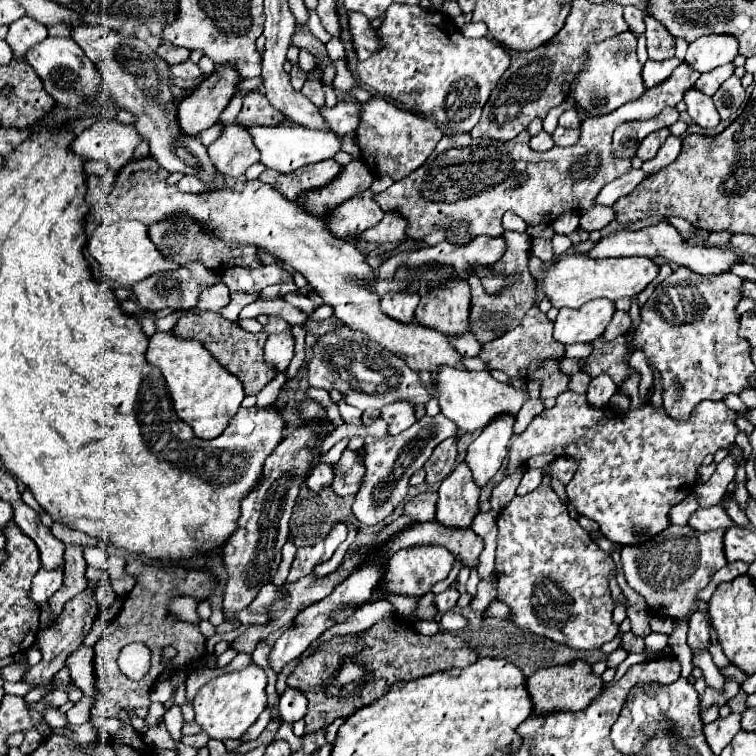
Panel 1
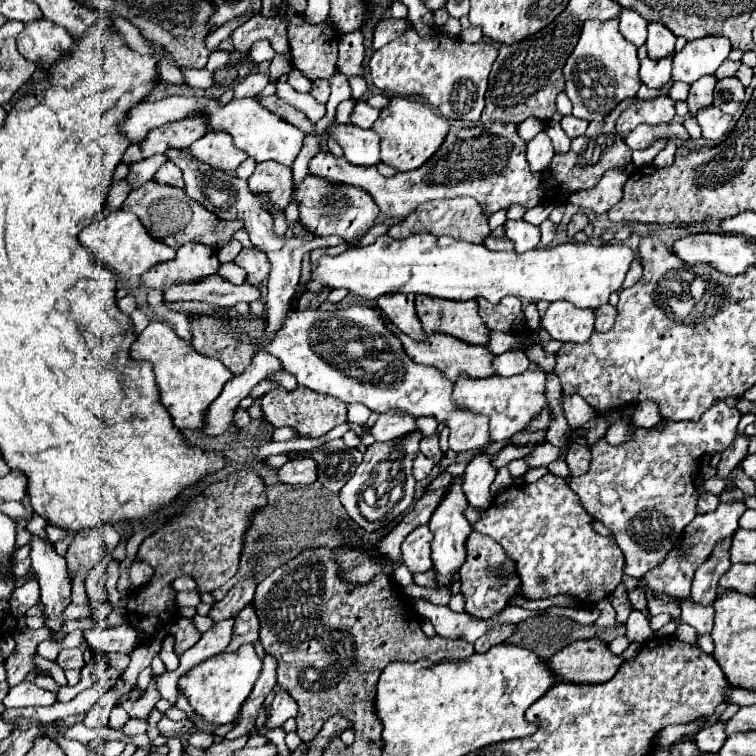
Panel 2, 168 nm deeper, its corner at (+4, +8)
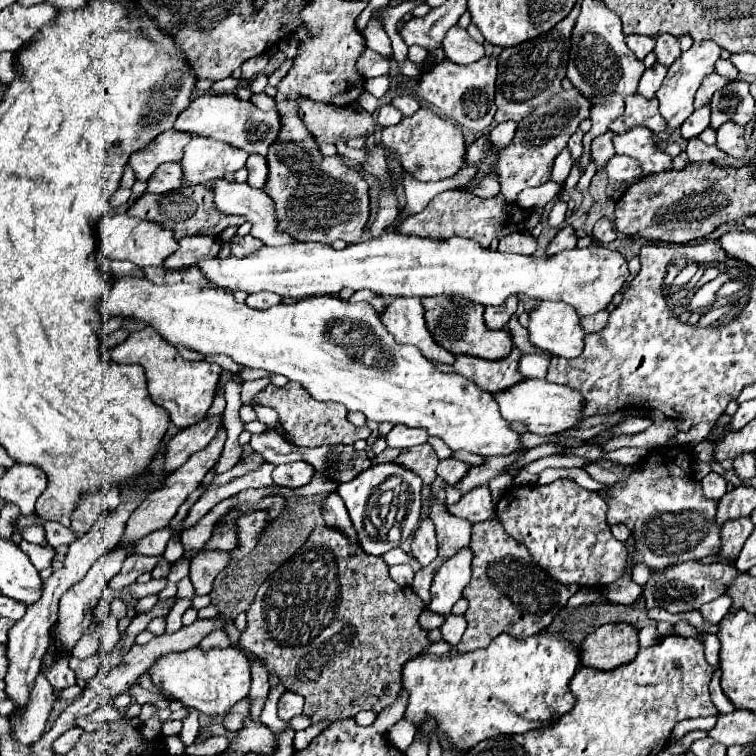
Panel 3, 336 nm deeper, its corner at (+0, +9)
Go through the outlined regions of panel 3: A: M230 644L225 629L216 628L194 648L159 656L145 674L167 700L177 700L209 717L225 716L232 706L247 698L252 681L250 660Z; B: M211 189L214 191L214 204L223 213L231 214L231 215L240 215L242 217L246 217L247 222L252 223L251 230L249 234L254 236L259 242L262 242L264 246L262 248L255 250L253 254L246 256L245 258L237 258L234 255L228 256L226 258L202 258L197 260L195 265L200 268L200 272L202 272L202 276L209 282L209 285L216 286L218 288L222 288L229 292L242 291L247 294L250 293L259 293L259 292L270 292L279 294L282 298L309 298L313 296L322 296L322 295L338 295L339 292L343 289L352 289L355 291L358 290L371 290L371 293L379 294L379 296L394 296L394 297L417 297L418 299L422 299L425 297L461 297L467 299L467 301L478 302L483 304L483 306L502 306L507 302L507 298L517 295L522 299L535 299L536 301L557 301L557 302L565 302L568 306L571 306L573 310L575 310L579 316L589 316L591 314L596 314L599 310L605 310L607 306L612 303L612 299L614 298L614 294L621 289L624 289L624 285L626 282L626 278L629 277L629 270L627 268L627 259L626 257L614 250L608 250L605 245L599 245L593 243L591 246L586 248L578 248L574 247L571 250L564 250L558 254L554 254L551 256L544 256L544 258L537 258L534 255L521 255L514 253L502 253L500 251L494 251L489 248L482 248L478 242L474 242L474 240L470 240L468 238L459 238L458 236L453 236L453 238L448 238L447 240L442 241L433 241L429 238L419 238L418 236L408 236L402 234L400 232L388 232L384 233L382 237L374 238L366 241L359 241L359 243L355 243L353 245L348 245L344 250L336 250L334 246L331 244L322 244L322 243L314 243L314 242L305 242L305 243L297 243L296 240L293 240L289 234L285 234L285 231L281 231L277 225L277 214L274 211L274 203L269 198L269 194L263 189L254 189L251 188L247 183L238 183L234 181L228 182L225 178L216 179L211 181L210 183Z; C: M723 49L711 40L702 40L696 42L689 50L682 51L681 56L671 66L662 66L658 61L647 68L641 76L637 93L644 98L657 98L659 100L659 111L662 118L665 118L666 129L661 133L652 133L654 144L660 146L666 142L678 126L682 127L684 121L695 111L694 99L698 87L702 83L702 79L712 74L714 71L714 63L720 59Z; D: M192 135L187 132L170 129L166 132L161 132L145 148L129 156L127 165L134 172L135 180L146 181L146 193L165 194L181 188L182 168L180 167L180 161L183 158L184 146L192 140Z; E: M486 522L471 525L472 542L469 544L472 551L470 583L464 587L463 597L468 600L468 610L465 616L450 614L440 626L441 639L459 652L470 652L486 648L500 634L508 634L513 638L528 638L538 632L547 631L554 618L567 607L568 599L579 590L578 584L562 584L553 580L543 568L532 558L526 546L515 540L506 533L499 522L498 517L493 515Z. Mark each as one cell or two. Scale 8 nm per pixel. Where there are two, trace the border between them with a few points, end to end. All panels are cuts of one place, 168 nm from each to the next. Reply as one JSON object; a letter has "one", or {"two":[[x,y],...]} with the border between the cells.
{"A":{"two":[[198,646],[203,649],[208,649],[212,646],[229,647]]},"B":{"two":[[296,243],[280,245],[264,246]]},"C":{"two":[[667,67],[661,82],[655,96]]},"D":{"two":[[179,163],[174,161],[164,162],[144,180]]},"E":{"two":[[465,616],[465,628],[455,647]]}}

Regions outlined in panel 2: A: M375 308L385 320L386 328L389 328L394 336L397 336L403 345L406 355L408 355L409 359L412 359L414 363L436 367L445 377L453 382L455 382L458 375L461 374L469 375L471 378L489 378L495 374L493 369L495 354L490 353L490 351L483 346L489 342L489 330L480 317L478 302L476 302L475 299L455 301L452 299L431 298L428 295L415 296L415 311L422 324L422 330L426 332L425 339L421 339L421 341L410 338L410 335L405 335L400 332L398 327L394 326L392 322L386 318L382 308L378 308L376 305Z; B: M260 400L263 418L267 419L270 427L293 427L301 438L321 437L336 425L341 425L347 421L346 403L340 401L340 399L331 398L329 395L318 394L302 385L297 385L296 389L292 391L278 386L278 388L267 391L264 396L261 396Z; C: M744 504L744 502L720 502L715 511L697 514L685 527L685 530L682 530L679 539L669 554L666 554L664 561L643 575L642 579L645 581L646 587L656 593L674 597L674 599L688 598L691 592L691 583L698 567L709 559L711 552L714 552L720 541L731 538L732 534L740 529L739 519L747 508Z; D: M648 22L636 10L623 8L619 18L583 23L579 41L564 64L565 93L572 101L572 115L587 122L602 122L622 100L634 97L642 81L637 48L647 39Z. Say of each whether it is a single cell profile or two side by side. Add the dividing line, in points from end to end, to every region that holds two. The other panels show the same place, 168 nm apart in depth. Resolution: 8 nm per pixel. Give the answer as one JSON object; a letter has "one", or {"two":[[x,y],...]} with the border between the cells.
{"A":{"two":[[426,334],[435,332],[449,334],[461,341],[482,346]]},"B":"one","C":"one","D":{"two":[[619,18],[618,30],[637,47]]}}

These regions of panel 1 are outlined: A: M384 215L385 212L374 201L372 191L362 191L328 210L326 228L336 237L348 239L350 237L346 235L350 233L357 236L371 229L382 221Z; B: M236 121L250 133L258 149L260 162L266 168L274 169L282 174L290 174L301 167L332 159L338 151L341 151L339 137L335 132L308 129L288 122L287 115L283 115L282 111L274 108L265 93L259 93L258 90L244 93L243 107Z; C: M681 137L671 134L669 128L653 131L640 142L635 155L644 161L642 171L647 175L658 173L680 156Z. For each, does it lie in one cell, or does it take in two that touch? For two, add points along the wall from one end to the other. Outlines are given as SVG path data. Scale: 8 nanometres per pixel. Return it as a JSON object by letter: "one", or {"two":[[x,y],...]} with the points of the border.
{"A":"one","B":{"two":[[288,122],[275,125],[252,124],[247,128]]},"C":{"two":[[670,133],[659,146],[655,155],[644,162]]}}

